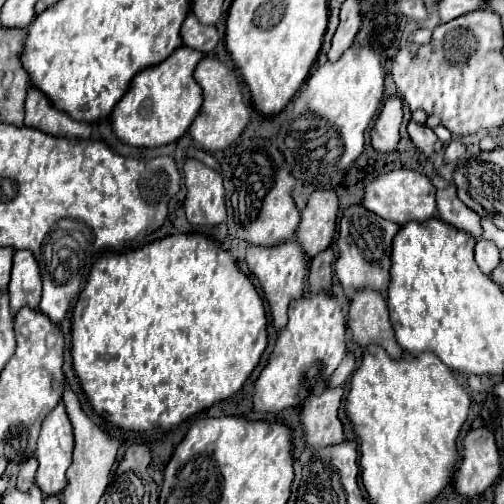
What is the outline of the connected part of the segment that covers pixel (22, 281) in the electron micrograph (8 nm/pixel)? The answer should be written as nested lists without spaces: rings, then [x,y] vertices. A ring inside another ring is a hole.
[[[14,251],[12,257],[12,279],[8,285],[10,313],[16,315],[22,307],[38,309],[42,295],[42,279],[38,263],[30,251]]]

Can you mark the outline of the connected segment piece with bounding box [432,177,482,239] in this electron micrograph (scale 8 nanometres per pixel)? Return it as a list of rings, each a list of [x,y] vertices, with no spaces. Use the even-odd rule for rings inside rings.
[[[434,177],[432,183],[436,185],[436,201],[438,201],[440,217],[446,223],[450,223],[450,225],[454,225],[454,227],[458,227],[458,229],[462,229],[478,239],[482,233],[480,217],[456,197],[454,183],[444,181],[442,177]]]

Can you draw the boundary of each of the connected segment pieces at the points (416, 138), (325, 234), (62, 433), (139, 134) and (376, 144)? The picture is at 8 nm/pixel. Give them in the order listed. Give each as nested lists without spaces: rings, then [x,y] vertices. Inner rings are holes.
[[[410,121],[410,123],[408,123],[408,135],[410,135],[410,139],[414,141],[414,145],[416,145],[426,157],[432,157],[432,153],[434,153],[434,143],[438,141],[438,137],[434,135],[434,131],[432,131],[428,125]]]
[[[314,191],[302,211],[296,241],[308,259],[324,251],[332,243],[338,217],[338,197],[334,191]]]
[[[60,403],[44,419],[36,447],[36,459],[38,459],[36,485],[46,497],[60,495],[64,491],[68,483],[66,471],[72,463],[72,451],[74,451],[72,423],[68,419],[64,405]]]
[[[178,47],[162,63],[140,71],[132,81],[122,101],[112,111],[112,129],[116,137],[132,147],[162,147],[180,139],[202,107],[202,89],[192,73],[202,59],[202,53]]]
[[[392,95],[384,101],[384,107],[370,131],[372,147],[380,153],[394,151],[400,139],[400,123],[402,123],[402,101]]]

